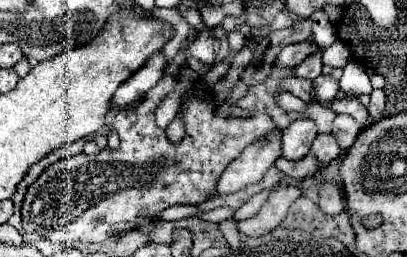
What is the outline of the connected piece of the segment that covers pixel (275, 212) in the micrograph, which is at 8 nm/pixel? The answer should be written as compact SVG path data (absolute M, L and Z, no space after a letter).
M277 187L277 189L273 189L257 215L237 223L239 233L249 235L249 237L259 237L259 235L271 233L273 229L277 229L277 225L283 223L287 209L291 207L291 203L297 197L301 197L301 191L297 187Z

